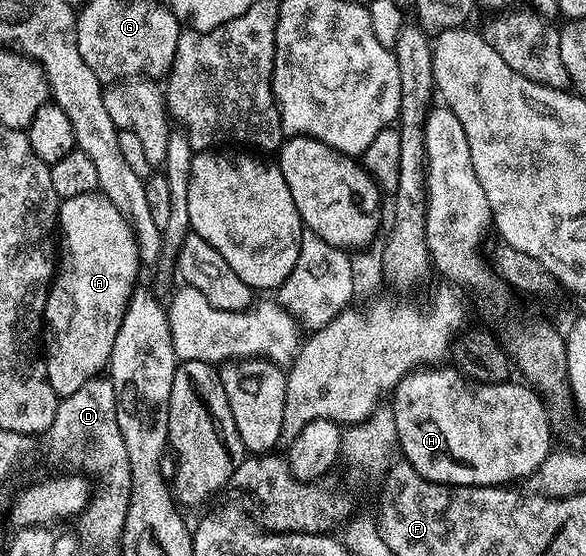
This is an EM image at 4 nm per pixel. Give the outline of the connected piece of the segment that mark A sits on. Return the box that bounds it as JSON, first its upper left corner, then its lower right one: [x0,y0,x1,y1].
[43,191,141,399]

